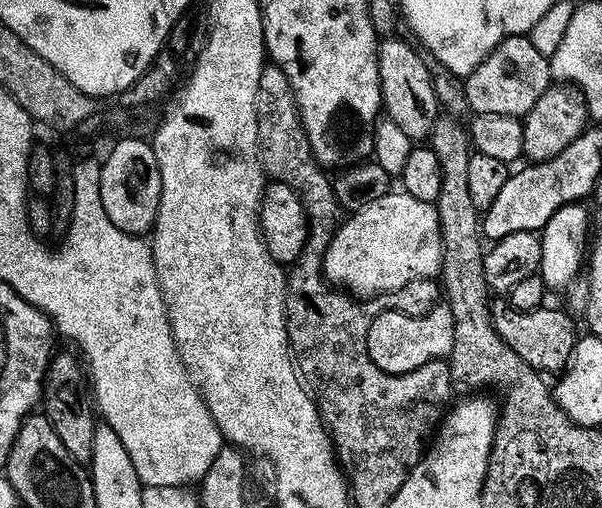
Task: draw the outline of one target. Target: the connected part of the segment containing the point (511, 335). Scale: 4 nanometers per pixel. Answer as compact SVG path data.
M497 298L490 303L489 314L493 329L503 343L530 368L542 373L560 373L572 354L573 346L579 339L579 331L573 323L574 317L568 311L542 306L530 312L510 308L504 299Z

